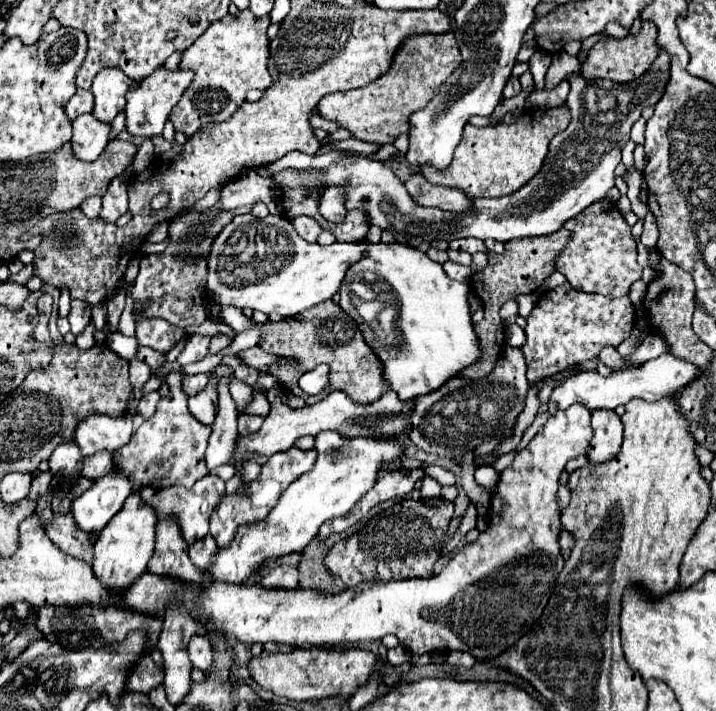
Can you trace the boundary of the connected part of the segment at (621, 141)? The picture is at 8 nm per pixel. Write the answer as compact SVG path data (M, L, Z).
M660 50L658 58L640 78L618 84L612 80L586 80L580 72L570 74L568 108L572 114L570 126L556 134L550 142L548 156L542 170L518 192L502 198L474 198L474 210L468 214L442 212L424 208L404 188L404 182L382 162L364 156L346 158L330 168L324 168L324 184L350 184L346 206L362 208L370 216L370 224L382 230L392 230L394 238L404 244L416 246L418 240L456 240L456 238L494 238L508 242L522 236L542 236L560 230L570 218L584 212L592 202L598 202L614 186L614 168L620 164L620 150L630 138L632 124L640 118L644 106L654 106L668 82L670 58Z

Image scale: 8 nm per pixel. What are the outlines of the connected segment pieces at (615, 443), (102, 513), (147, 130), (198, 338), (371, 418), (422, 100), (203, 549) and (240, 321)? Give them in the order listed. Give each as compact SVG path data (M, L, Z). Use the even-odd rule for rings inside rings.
M614 410L592 412L594 438L586 450L590 462L606 462L614 458L622 446L622 420Z
M110 472L98 478L90 490L72 502L72 516L80 530L92 534L100 532L112 516L122 508L124 500L132 492L130 482L122 472Z
M158 66L150 78L144 78L144 82L138 82L136 88L128 92L128 104L126 104L126 130L132 136L144 136L152 138L156 134L162 134L164 122L170 114L170 110L176 106L180 100L182 92L190 86L192 82L192 70L168 70L166 66Z
M192 334L192 336L186 340L186 346L184 346L184 350L180 352L178 362L180 362L182 366L186 366L186 364L190 364L190 362L202 360L202 358L208 354L208 344L210 344L210 336Z
M276 390L268 392L270 402L274 402L270 416L264 420L262 428L256 434L250 436L240 436L238 438L238 448L232 456L234 458L244 458L244 454L252 454L258 452L262 456L270 456L274 452L282 452L294 446L294 442L302 436L316 436L318 432L326 432L326 430L334 430L340 432L346 438L356 438L356 436L394 436L406 430L408 426L408 418L412 416L412 400L404 402L396 392L388 390L384 396L380 396L376 402L364 406L360 402L352 402L352 398L348 398L346 394L340 392L330 392L324 400L312 404L312 406L304 406L304 408L290 408L286 404L280 402L280 396L276 394Z
M446 32L440 36L424 34L408 38L398 48L394 64L384 76L362 88L324 96L318 104L318 114L338 122L342 128L350 130L358 140L392 144L400 134L408 134L408 116L428 106L428 102L438 94L442 82L460 64L462 58L454 40L454 32Z
M204 536L204 538L196 540L196 542L190 546L192 564L206 574L206 572L208 572L208 566L212 566L212 562L216 560L216 552L218 552L216 540L214 540L212 536Z
M222 308L220 316L222 316L222 320L224 320L234 332L246 332L246 330L250 330L250 328L254 326L254 320L252 320L252 318L246 318L246 316L242 314L242 310L238 310L238 308Z

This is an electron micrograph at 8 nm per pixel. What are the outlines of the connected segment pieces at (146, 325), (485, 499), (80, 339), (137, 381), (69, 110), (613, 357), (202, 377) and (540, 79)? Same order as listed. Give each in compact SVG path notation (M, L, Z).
M148 300L140 304L140 310L134 310L136 320L136 338L140 346L148 346L152 350L158 350L162 354L168 354L180 340L186 338L186 332L178 326L172 326L170 322L162 318L148 318L142 314L142 310L148 308Z
M468 450L468 454L464 454L464 458L462 458L462 486L481 516L487 513L491 495L475 481L475 470L474 450Z
M90 322L90 324L76 336L76 346L82 348L82 350L94 346L94 342L96 342L96 340L94 340L94 332L96 332L96 326L94 326L94 322Z
M136 358L131 361L129 374L130 383L133 387L133 394L128 401L127 413L136 415L139 401L143 396L142 388L151 376L151 369L146 363Z
M78 88L76 94L70 98L70 102L66 104L66 114L68 118L76 120L80 114L92 112L92 106L94 106L94 94L90 90Z
M614 346L604 348L604 350L600 352L598 360L604 362L612 372L620 372L620 370L626 370L626 368L636 368L636 366L640 366L640 364L630 364Z
M184 374L182 376L182 390L188 394L188 396L192 396L192 394L196 394L196 392L200 392L204 386L206 386L206 382L208 382L208 374Z
M542 50L536 51L536 54L534 54L534 56L528 60L528 64L530 64L530 72L533 75L536 89L544 89L545 75L551 62L552 54L542 52Z

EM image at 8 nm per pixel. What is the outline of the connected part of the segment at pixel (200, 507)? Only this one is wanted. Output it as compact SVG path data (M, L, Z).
M206 474L192 488L171 486L158 490L148 504L158 512L160 520L170 515L176 516L179 519L182 534L208 534L208 522L210 522L212 510L220 504L222 498L224 498L224 482L216 474Z

